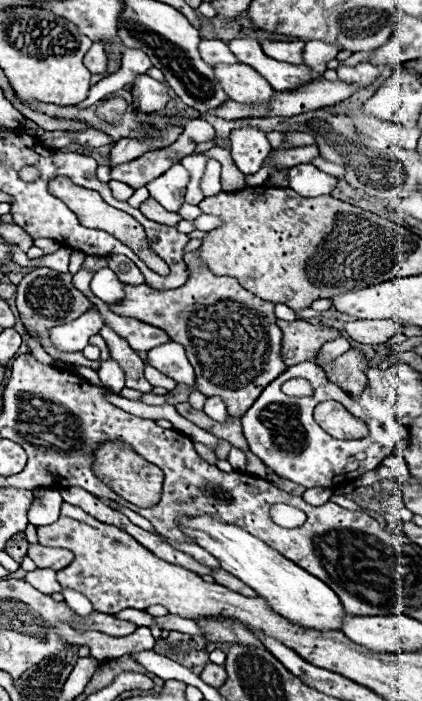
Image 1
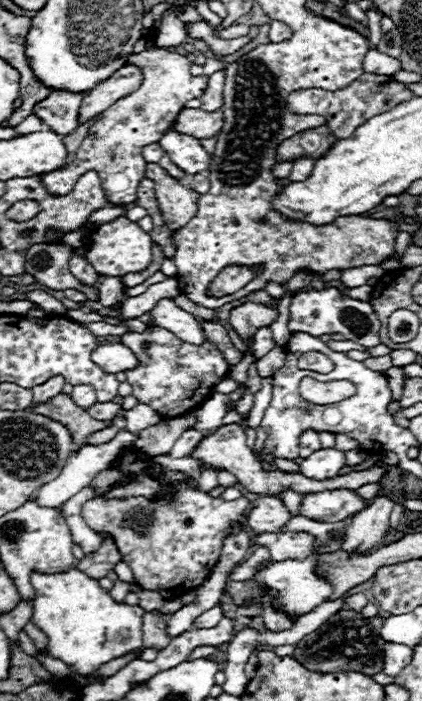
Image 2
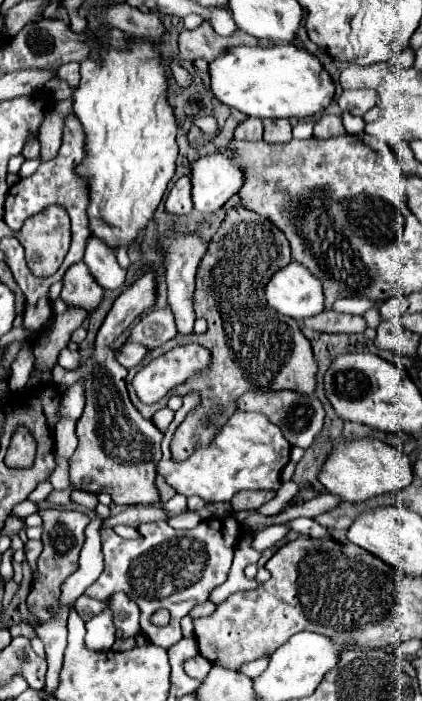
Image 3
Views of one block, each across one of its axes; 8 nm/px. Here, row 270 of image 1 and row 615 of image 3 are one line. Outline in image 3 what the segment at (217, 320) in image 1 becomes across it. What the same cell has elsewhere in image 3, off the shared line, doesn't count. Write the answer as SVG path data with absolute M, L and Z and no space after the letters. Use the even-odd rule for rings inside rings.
M206 600L206 602L198 604L198 606L194 606L194 608L192 608L192 612L190 612L190 616L192 616L192 618L210 616L214 610L216 610L216 604L214 604L214 602L210 602L210 600Z

